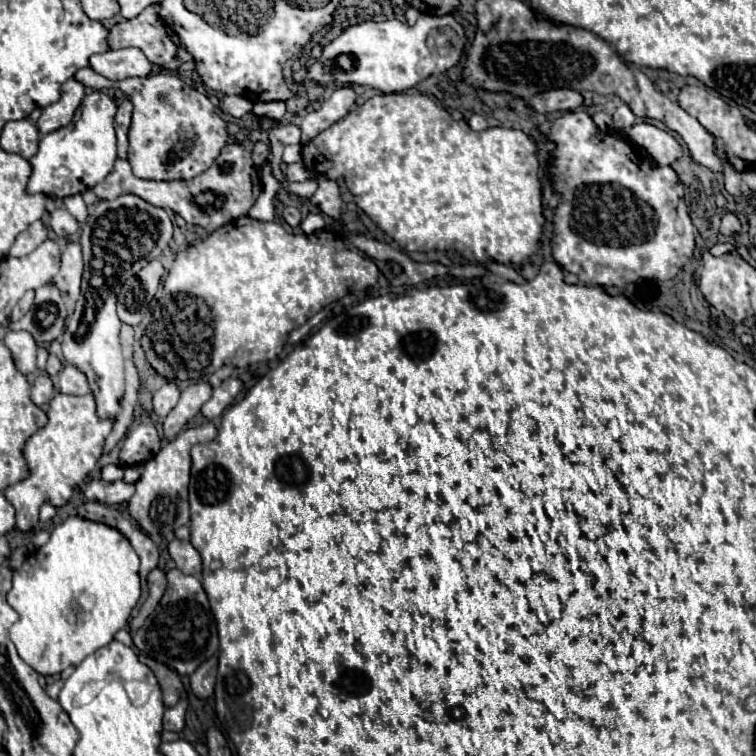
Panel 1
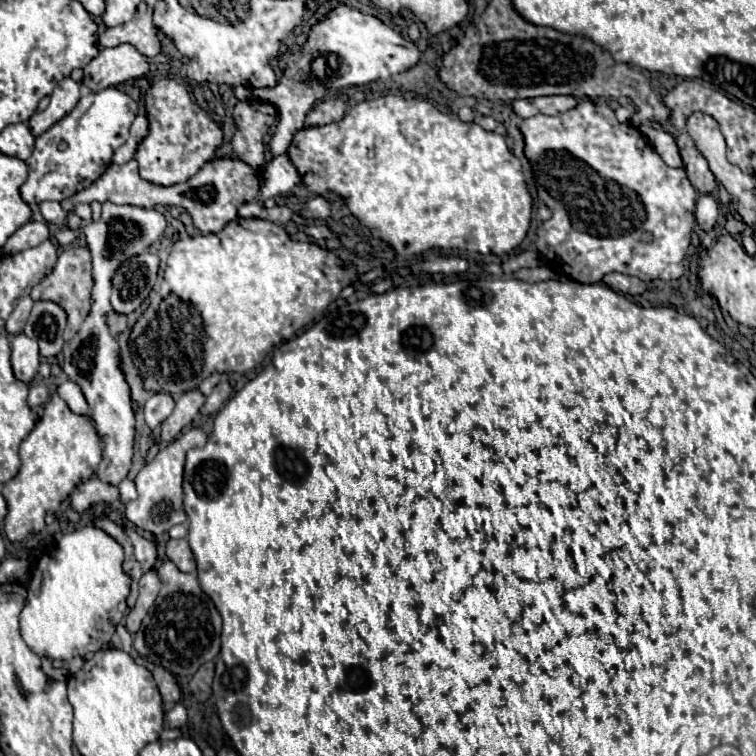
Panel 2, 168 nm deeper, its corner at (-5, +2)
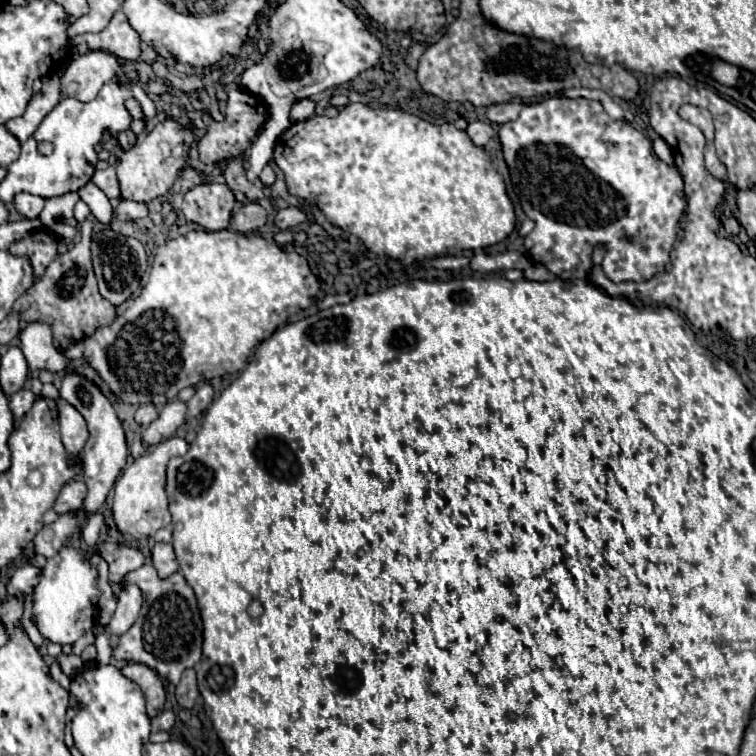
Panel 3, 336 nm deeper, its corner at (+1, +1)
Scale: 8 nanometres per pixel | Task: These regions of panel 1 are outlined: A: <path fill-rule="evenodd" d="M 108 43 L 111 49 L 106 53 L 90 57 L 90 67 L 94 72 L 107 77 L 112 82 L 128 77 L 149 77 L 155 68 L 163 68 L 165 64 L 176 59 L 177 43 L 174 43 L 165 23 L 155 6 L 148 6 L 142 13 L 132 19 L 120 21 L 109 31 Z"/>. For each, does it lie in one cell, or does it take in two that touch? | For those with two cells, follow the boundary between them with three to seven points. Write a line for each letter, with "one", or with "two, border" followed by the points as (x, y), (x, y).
A: two, border (111, 48), (128, 46), (139, 48), (154, 68)

